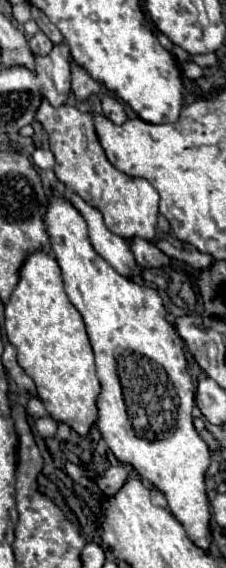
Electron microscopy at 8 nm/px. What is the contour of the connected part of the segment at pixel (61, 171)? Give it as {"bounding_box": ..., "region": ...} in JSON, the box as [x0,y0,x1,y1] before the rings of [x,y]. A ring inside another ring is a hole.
{"bounding_box":[36,99,158,241],"region":[[[42,99],[36,119],[42,123],[50,137],[50,149],[56,157],[54,171],[56,177],[66,185],[66,189],[78,193],[90,205],[96,205],[96,209],[102,211],[104,223],[112,233],[124,239],[142,237],[146,241],[152,241],[158,219],[158,191],[146,179],[128,177],[126,173],[110,165],[96,137],[92,115],[82,113],[72,105],[52,107],[46,99]]]}

